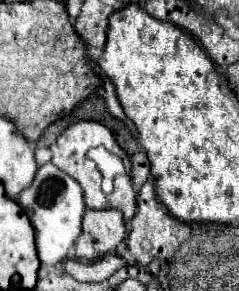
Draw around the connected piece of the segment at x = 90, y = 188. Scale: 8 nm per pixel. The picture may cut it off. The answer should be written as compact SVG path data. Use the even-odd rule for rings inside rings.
M78 121L78 123L72 123L70 127L64 129L64 133L56 139L54 145L50 145L50 151L52 151L52 163L56 167L60 167L62 171L66 171L70 177L74 177L82 191L84 191L84 203L88 209L108 209L110 207L110 201L106 199L106 195L102 193L102 187L98 185L98 171L96 171L96 165L92 161L86 159L86 153L92 149L92 147L100 147L104 145L112 155L118 155L124 159L126 167L130 167L130 157L124 149L118 147L112 131L108 127L104 127L102 123L98 121Z

